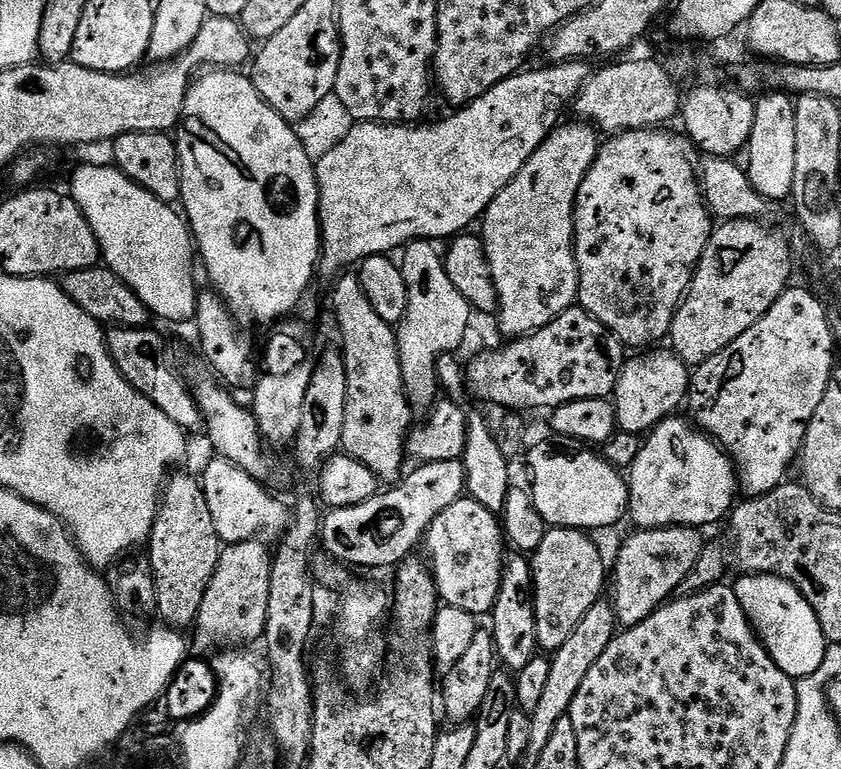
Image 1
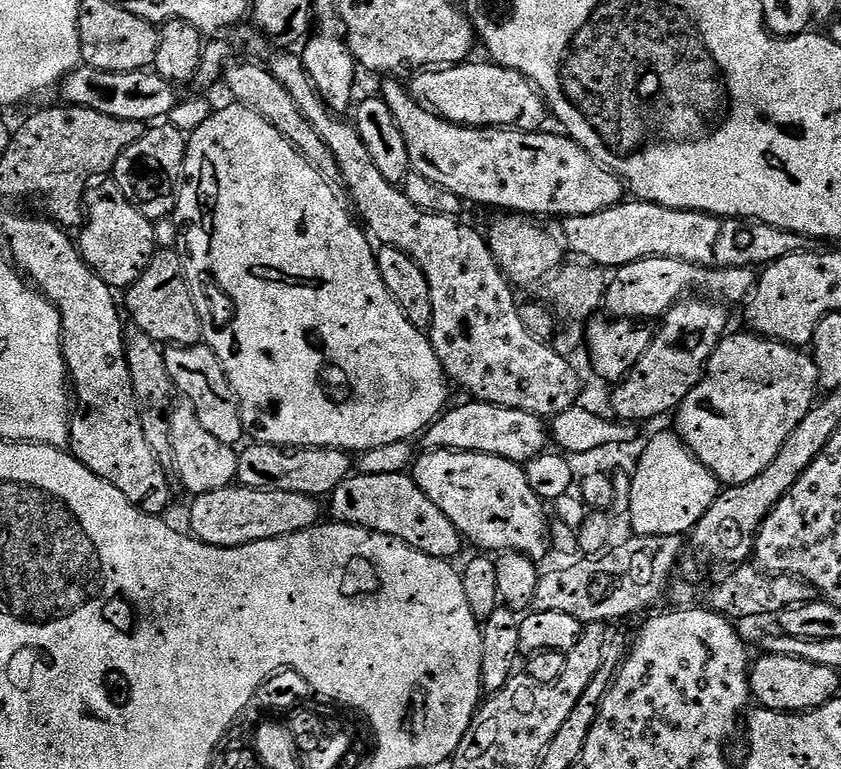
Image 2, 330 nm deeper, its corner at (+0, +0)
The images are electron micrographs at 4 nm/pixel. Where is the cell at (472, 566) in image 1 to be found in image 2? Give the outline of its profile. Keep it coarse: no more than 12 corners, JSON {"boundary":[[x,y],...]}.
{"boundary":[[349,475],[337,521],[455,561],[466,541],[411,475]]}

